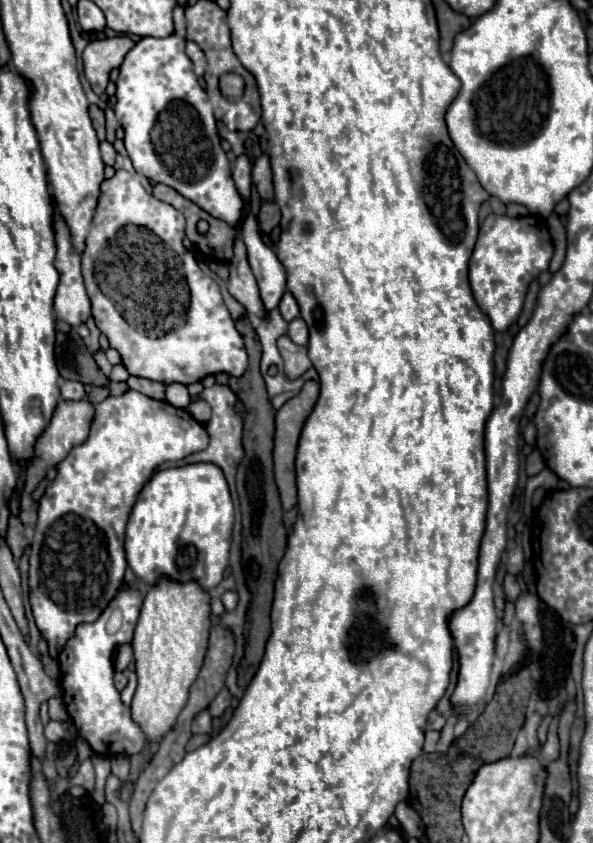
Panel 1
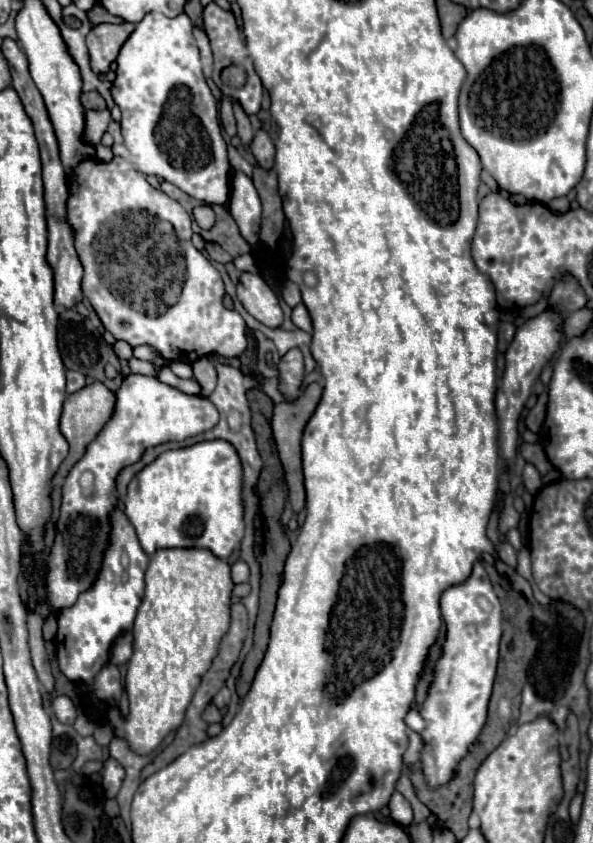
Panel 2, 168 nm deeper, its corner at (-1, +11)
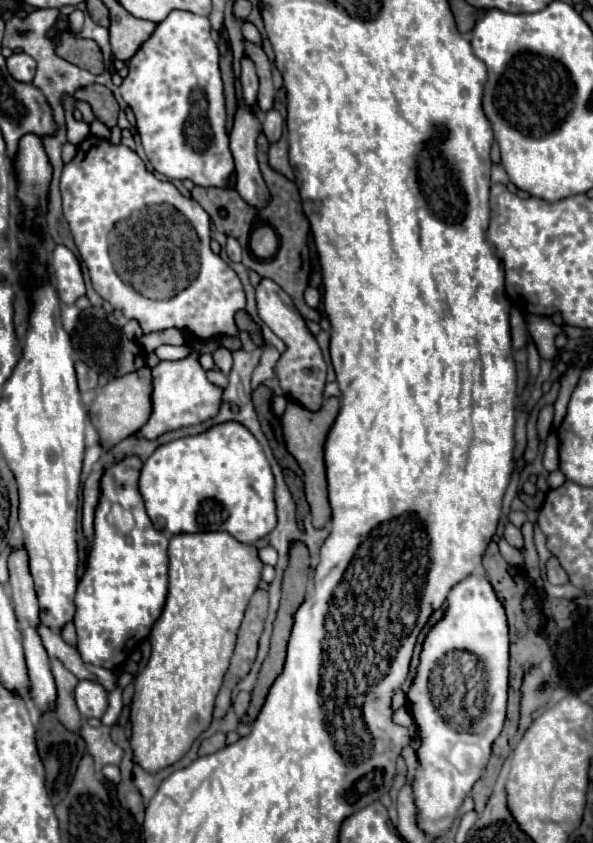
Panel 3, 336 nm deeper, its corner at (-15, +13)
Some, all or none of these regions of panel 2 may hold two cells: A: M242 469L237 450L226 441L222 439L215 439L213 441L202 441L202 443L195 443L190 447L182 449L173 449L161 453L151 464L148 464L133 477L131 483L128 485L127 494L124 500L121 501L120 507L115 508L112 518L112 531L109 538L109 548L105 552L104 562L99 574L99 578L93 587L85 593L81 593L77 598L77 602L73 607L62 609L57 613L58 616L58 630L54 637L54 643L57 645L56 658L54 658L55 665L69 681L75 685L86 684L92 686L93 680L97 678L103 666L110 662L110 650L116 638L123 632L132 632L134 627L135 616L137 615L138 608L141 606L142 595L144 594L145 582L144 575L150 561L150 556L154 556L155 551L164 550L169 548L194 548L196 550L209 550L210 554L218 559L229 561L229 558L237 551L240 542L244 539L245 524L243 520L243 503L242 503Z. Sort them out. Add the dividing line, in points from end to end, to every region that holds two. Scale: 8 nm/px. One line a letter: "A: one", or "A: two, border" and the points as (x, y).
A: two, border (120, 506), (121, 511), (133, 528), (137, 542), (149, 556)

